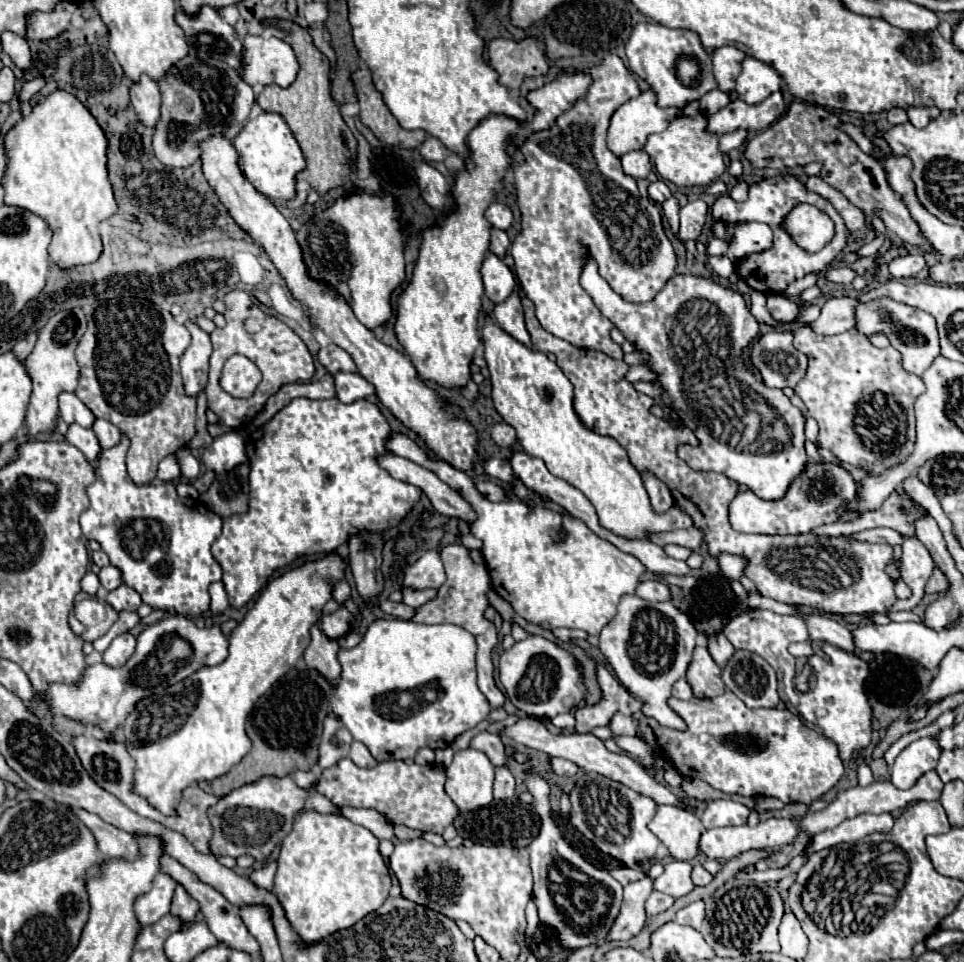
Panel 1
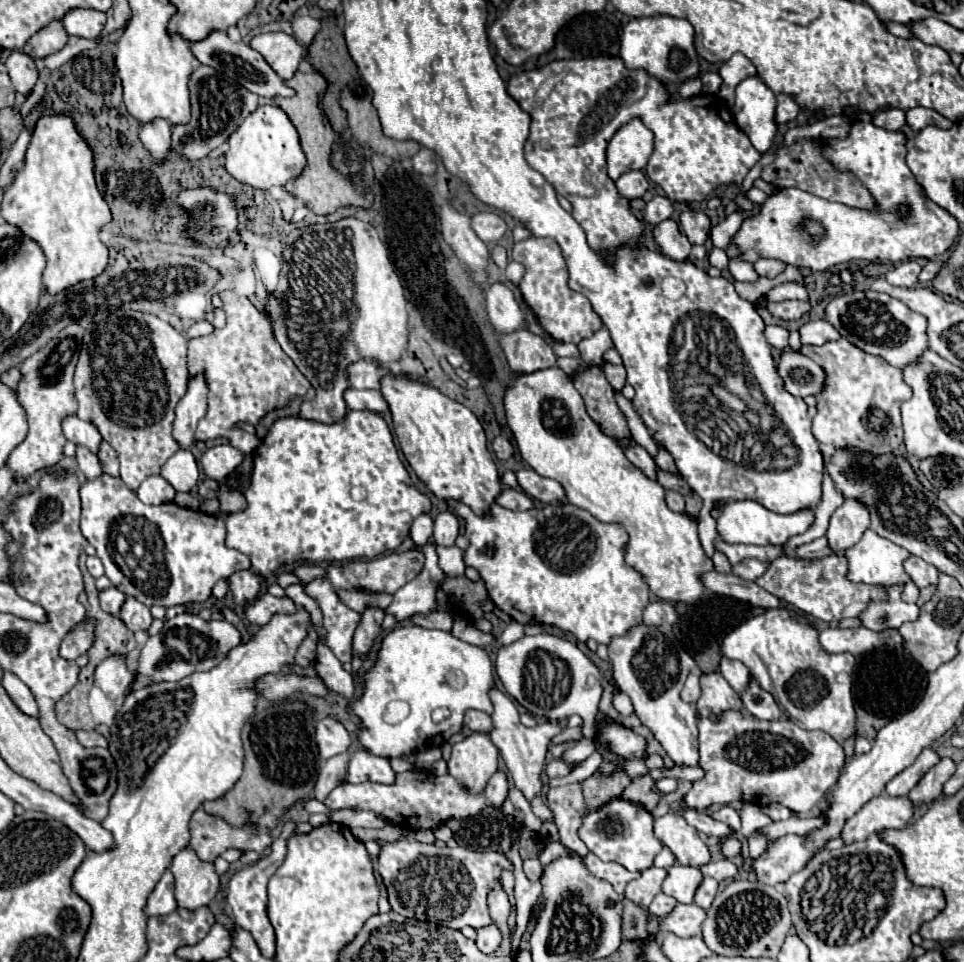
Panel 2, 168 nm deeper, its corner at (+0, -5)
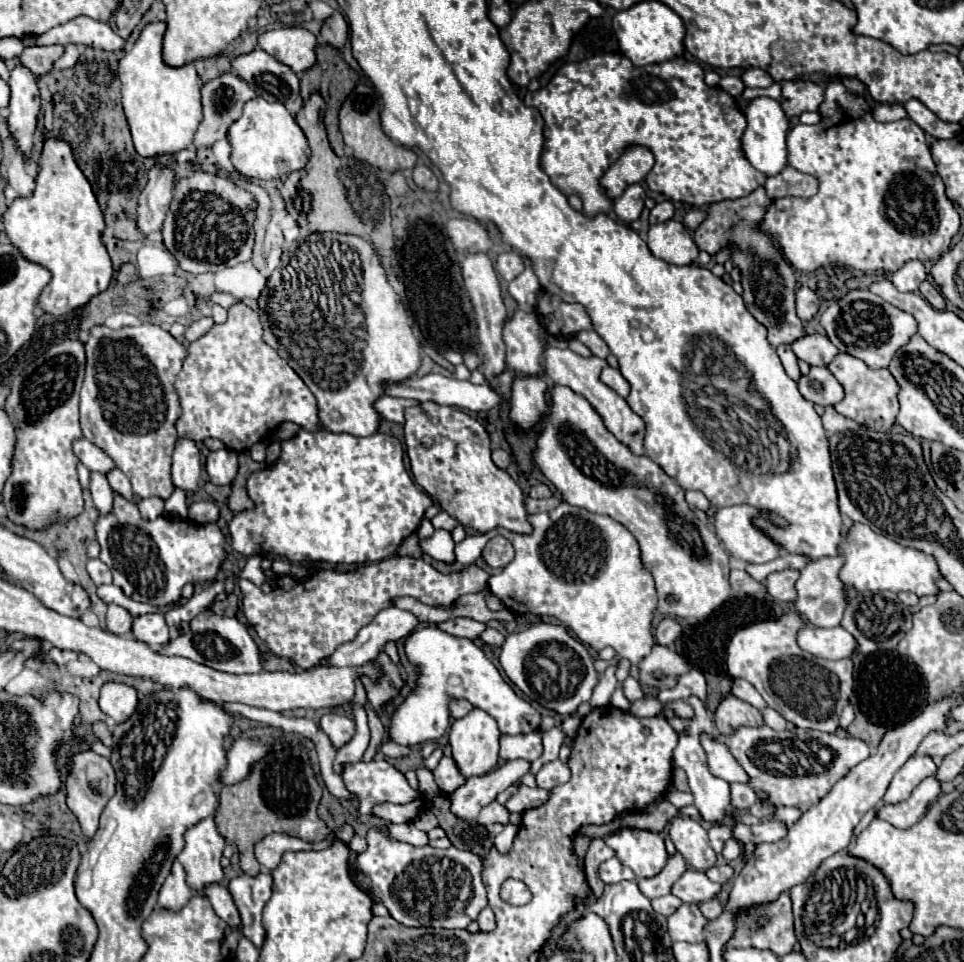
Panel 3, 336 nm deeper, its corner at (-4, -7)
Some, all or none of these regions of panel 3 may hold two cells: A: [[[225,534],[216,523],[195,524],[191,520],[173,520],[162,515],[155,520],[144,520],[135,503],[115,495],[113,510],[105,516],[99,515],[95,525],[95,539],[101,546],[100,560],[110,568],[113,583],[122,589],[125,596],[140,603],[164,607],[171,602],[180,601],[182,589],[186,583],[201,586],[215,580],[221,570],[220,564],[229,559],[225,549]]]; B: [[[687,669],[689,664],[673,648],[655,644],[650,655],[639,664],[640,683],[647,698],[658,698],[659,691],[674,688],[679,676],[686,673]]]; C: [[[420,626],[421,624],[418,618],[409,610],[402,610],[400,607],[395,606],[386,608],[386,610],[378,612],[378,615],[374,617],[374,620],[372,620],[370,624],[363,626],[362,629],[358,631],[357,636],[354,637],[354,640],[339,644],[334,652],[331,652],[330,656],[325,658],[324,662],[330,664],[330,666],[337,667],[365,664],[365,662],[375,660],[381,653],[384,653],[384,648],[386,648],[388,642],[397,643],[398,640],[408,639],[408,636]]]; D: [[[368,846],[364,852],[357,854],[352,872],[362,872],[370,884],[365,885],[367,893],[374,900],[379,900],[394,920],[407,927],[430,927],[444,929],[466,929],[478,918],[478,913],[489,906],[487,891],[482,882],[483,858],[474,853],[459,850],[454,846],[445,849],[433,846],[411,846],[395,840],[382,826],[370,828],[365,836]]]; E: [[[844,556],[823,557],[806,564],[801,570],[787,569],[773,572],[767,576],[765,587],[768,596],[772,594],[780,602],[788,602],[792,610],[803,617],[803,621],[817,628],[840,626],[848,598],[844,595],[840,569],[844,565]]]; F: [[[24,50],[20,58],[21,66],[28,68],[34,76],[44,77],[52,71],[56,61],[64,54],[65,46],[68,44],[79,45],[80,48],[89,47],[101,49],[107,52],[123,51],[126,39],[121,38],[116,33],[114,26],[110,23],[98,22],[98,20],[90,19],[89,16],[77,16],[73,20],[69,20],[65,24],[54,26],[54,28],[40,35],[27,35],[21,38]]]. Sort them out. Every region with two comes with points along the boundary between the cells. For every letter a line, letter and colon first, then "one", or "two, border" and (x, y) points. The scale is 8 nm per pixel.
A: one
B: one
C: one
D: one
E: two, border (799, 570), (794, 584), (795, 594), (791, 605)
F: two, border (25, 47), (29, 45), (50, 44), (61, 44), (64, 47)

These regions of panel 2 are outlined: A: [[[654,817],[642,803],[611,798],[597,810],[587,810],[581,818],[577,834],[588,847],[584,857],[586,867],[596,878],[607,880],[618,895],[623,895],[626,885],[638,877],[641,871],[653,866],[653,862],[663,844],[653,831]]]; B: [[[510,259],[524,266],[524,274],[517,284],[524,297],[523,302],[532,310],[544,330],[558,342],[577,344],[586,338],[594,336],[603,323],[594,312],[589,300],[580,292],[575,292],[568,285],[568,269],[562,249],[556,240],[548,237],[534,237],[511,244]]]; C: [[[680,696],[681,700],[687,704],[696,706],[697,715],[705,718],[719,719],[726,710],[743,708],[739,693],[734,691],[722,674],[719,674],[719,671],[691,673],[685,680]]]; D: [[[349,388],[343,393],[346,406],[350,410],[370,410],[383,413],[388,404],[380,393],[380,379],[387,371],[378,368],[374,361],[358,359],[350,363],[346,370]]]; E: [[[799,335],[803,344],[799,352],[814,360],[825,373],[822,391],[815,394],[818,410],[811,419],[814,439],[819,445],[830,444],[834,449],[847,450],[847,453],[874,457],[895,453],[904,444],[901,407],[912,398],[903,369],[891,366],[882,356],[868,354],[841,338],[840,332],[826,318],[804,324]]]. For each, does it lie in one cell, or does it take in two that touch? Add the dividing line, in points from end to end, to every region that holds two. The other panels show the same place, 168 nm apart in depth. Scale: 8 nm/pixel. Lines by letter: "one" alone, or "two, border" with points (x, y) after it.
A: two, border (589, 851), (603, 861), (617, 862), (629, 871), (636, 871), (638, 873)
B: one
C: two, border (698, 674), (700, 693), (697, 697), (696, 705)
D: two, border (349, 387), (364, 388), (378, 389)
E: two, border (840, 336), (838, 339), (829, 340), (819, 345), (807, 343), (803, 345)

